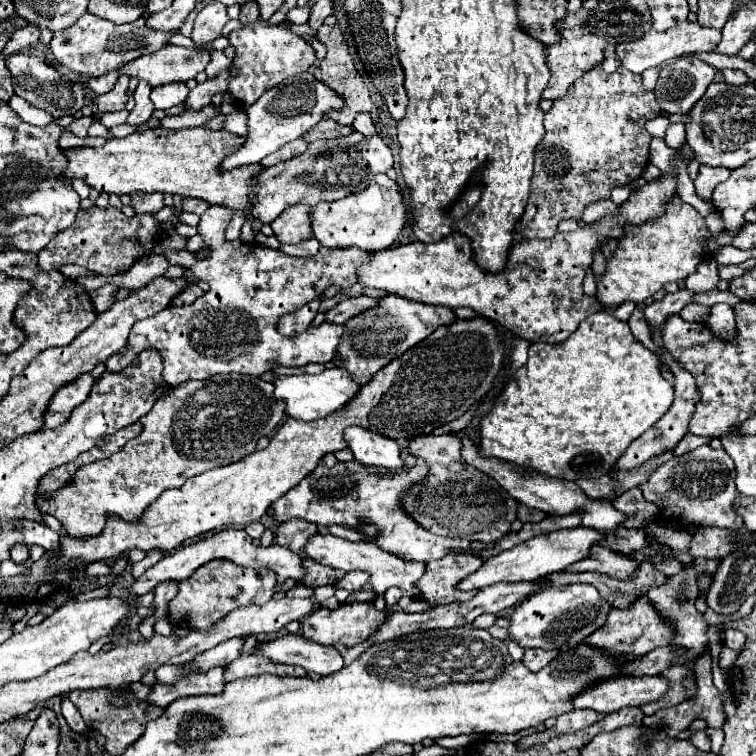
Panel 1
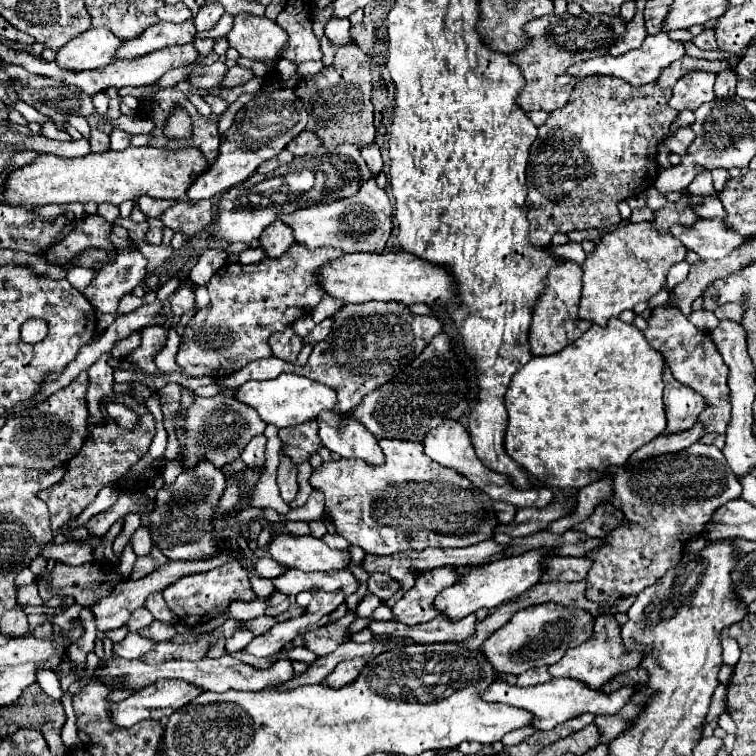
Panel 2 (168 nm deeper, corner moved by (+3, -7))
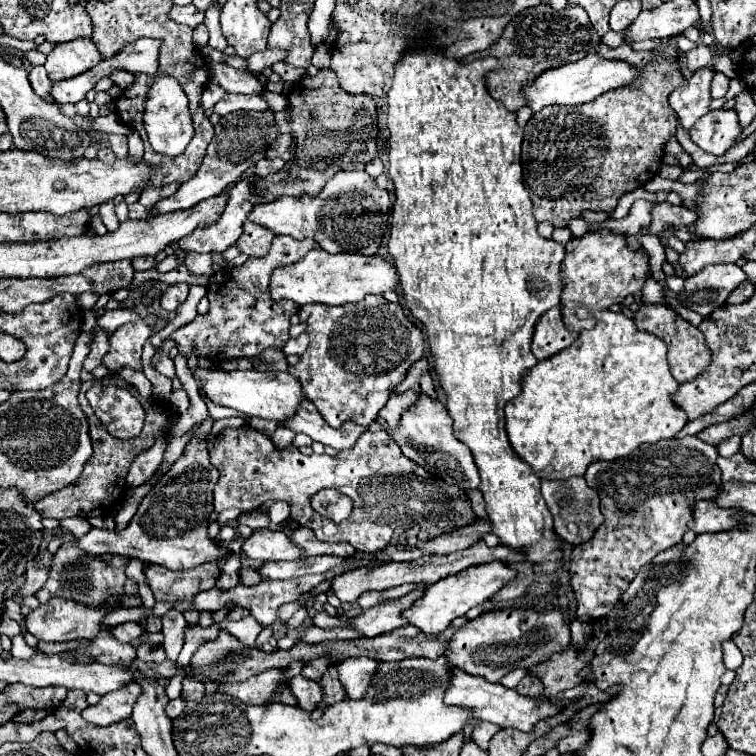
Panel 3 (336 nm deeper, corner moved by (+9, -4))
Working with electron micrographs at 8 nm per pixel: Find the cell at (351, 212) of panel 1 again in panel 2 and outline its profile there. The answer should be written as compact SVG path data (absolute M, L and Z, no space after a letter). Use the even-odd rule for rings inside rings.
M369 178L359 184L355 196L341 198L331 204L301 208L291 214L279 216L279 220L293 230L295 242L303 244L305 248L315 250L319 246L333 246L339 248L343 254L353 254L353 252L379 254L383 252L391 234L391 214L393 208L387 192L375 184L375 178Z

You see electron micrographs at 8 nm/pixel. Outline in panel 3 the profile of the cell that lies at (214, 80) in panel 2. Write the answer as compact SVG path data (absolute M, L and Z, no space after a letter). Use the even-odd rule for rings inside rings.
M225 63L211 65L211 83L221 85L227 93L251 93L259 95L263 85L249 71L237 71Z

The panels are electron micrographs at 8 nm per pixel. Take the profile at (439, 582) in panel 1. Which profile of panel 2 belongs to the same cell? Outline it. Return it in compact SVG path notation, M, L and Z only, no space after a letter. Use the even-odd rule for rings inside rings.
M433 568L431 572L425 572L417 578L417 584L395 602L395 606L391 608L393 620L403 622L407 626L433 620L439 614L433 608L435 596L457 580L459 574L451 568Z

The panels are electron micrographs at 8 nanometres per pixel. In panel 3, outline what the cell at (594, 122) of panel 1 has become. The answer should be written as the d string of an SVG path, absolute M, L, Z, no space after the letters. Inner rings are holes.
M669 39L667 45L669 47L659 47L659 53L663 53L663 63L651 63L649 67L643 67L637 81L631 85L613 89L589 103L573 107L549 105L527 121L523 137L523 181L531 195L537 223L549 221L553 227L567 227L571 219L581 217L585 211L613 213L617 201L625 193L643 187L657 175L665 155L663 147L669 137L675 135L679 121L667 99L669 93L683 81L683 73L677 63L677 45L673 39Z

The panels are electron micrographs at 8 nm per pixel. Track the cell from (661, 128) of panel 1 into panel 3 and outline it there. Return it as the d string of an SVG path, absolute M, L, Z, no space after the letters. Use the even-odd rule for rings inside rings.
M705 67L685 77L685 81L671 93L669 105L678 115L684 130L688 131L697 120L709 113L709 87L713 69Z

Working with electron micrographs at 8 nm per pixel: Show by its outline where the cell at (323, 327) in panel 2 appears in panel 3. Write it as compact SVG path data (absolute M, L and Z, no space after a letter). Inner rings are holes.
M303 331L299 337L289 339L289 341L287 341L287 345L283 347L283 351L285 351L287 355L293 355L293 353L303 355L303 353L305 353L305 349L307 349L307 345L309 345L309 335L307 335L307 331Z

